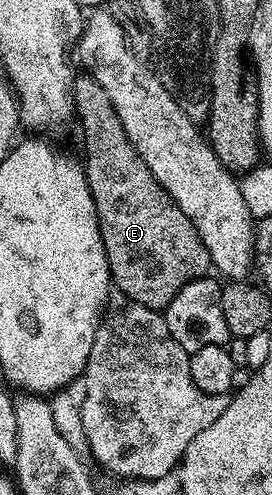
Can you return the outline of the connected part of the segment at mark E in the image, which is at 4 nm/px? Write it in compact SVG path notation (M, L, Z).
M78 73L74 76L74 113L76 123L82 126L82 143L86 146L86 180L90 186L92 201L96 205L96 217L113 286L117 290L119 287L127 295L125 298L129 302L139 303L153 311L165 312L172 297L176 297L176 293L180 293L180 289L184 289L188 281L201 279L211 270L208 249L204 249L204 241L200 241L196 225L192 225L192 221L184 217L180 205L176 205L176 201L172 201L160 181L152 177L140 153L136 153L132 141L128 141L124 125L120 125L120 117L116 117L116 109L112 109L108 93L104 93L104 85L100 85L100 81L96 81L89 73Z

